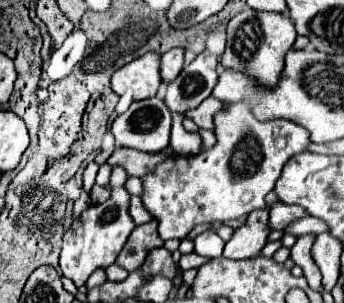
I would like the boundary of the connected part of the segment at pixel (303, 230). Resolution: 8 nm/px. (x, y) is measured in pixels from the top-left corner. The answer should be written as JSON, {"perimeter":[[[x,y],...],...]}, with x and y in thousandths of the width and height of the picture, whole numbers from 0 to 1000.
{"perimeter":[[[907,710],[855,723],[849,736],[837,736],[837,749],[826,749],[826,776],[855,776],[855,782],[924,776],[942,762],[953,762],[953,743],[942,729],[930,729],[924,716],[907,716]]]}

